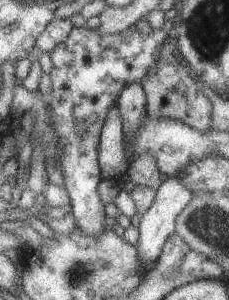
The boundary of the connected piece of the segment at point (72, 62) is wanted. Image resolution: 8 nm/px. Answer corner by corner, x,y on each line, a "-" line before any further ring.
136,25
120,33
102,35
99,29
88,26
75,27
69,40
61,43
54,51
55,68
52,70
54,80
54,119
61,135
61,153
59,160
66,172
66,181
73,200
73,210
77,226
89,236
101,238
108,227
107,208
99,194
99,184
104,180
104,172
100,161
99,134
103,134
111,105
119,103
125,87
133,81
142,81
148,74
154,73
158,67
158,58
162,46
170,38
170,30
155,29
151,34
144,34
136,29

